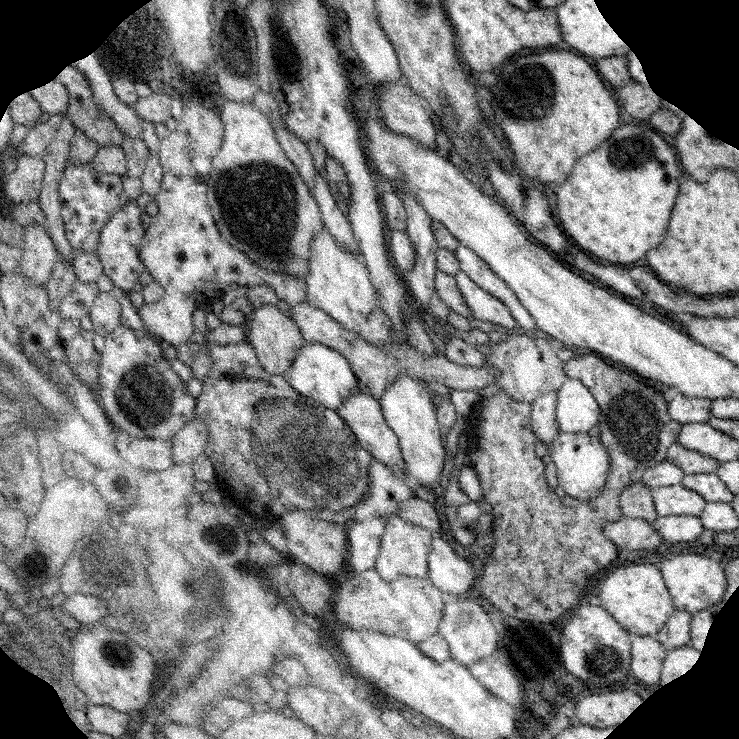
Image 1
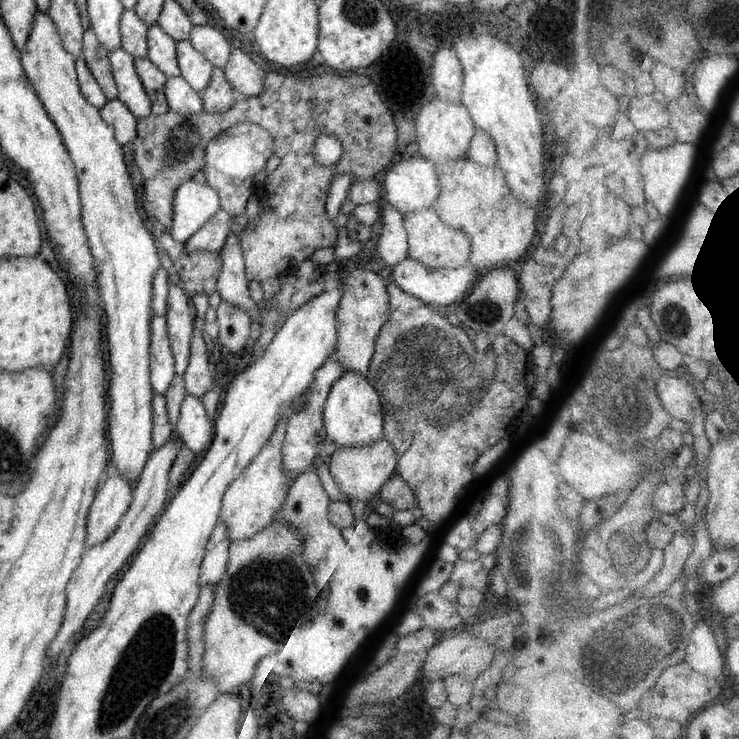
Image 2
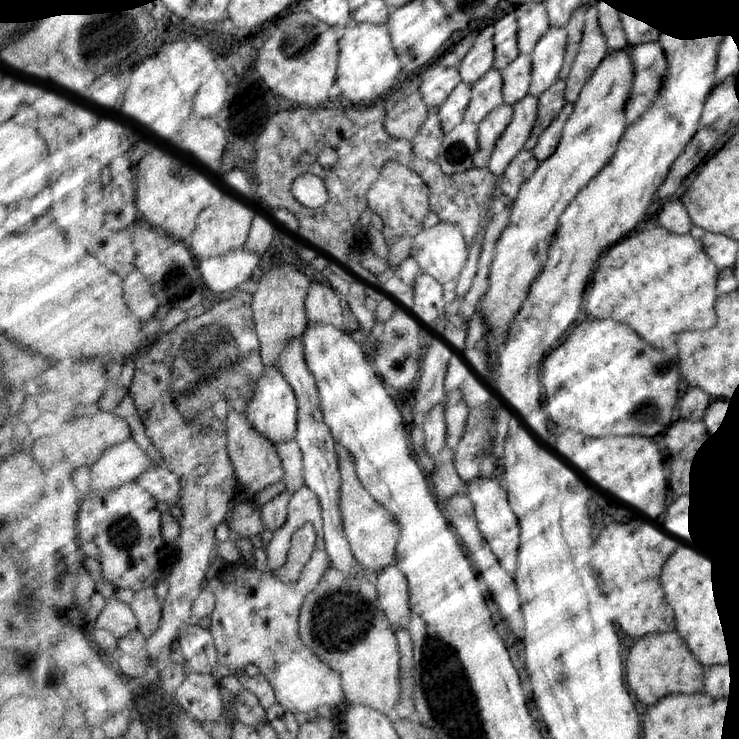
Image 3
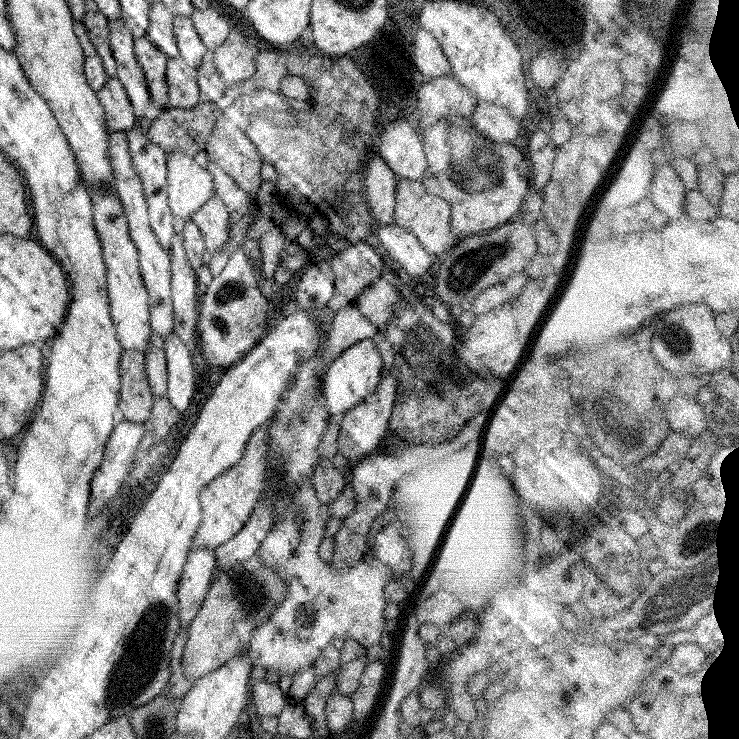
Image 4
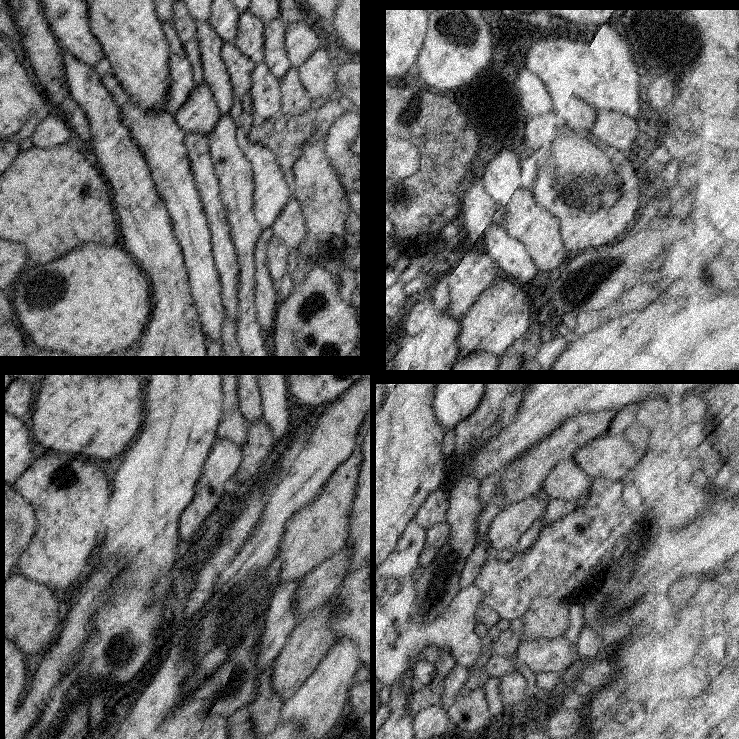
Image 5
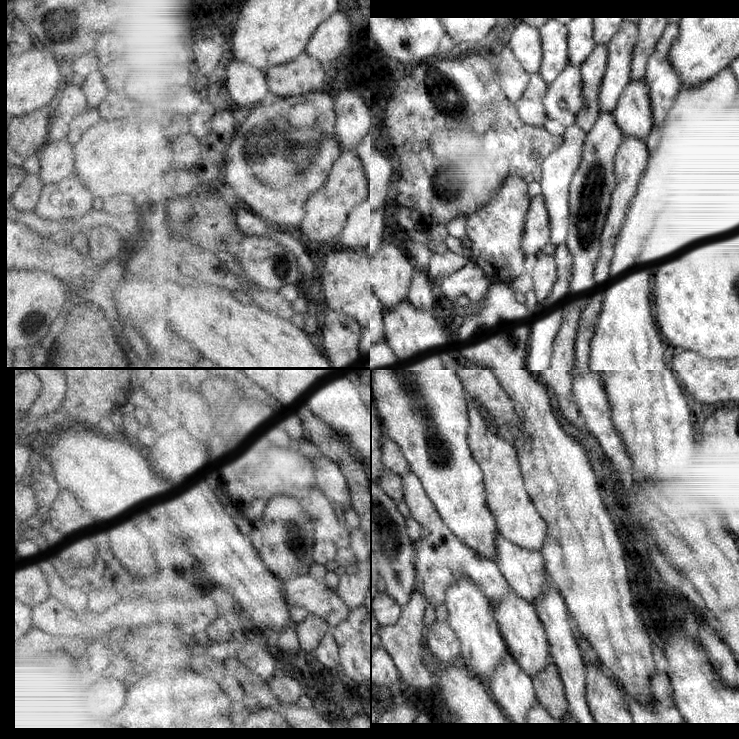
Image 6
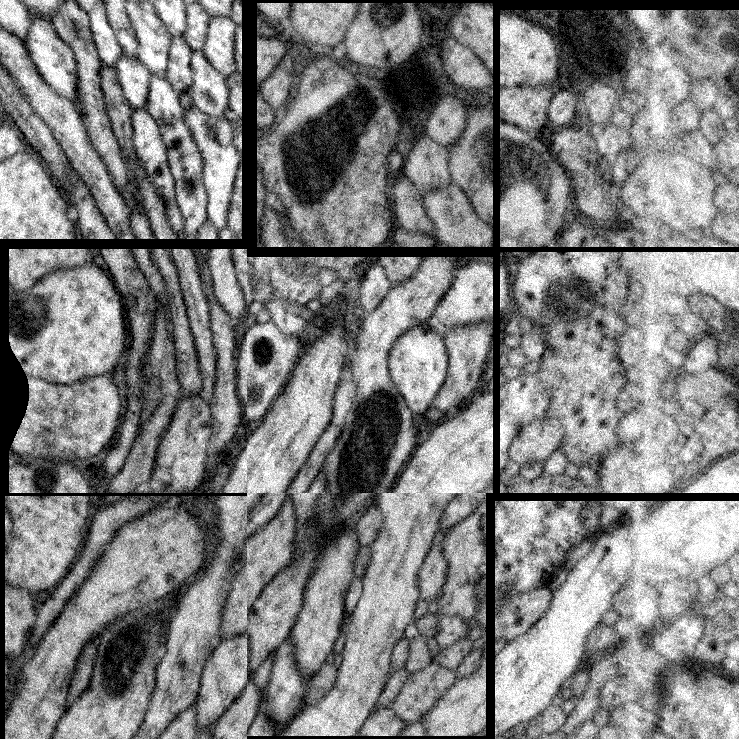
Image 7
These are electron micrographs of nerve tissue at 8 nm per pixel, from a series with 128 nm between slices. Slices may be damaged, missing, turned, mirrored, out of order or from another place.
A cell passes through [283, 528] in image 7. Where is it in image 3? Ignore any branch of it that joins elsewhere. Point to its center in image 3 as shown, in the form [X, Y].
[372, 535]

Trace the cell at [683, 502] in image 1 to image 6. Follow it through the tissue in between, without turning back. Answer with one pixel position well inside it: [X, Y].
[553, 36]

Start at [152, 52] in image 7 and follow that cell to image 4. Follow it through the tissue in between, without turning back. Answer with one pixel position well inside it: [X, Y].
[129, 74]

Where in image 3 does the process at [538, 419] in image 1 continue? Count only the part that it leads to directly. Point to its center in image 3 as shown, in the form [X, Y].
[427, 299]

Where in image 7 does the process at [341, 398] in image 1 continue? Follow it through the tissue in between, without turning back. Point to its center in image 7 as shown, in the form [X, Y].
[418, 363]

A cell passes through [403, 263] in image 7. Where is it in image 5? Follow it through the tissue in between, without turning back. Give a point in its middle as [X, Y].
[471, 271]

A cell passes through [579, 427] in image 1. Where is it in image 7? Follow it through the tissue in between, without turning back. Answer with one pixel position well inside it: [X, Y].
[214, 137]

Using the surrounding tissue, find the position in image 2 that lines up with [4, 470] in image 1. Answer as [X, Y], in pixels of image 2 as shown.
[629, 547]

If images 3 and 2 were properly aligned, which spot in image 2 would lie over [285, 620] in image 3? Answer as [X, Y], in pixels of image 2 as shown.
[332, 587]

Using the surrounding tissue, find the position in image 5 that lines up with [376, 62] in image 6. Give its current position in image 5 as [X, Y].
[470, 88]

